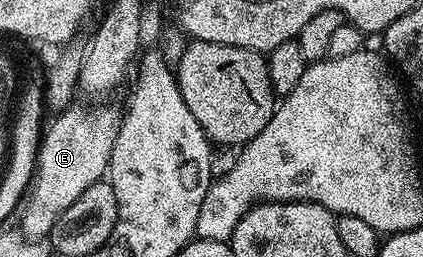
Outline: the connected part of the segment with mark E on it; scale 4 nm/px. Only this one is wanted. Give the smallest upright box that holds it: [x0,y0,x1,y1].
[21,103,122,239]

